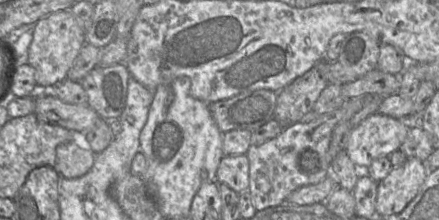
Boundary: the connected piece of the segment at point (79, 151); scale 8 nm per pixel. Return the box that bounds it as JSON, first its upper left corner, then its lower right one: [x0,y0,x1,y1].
[54,141,95,178]

